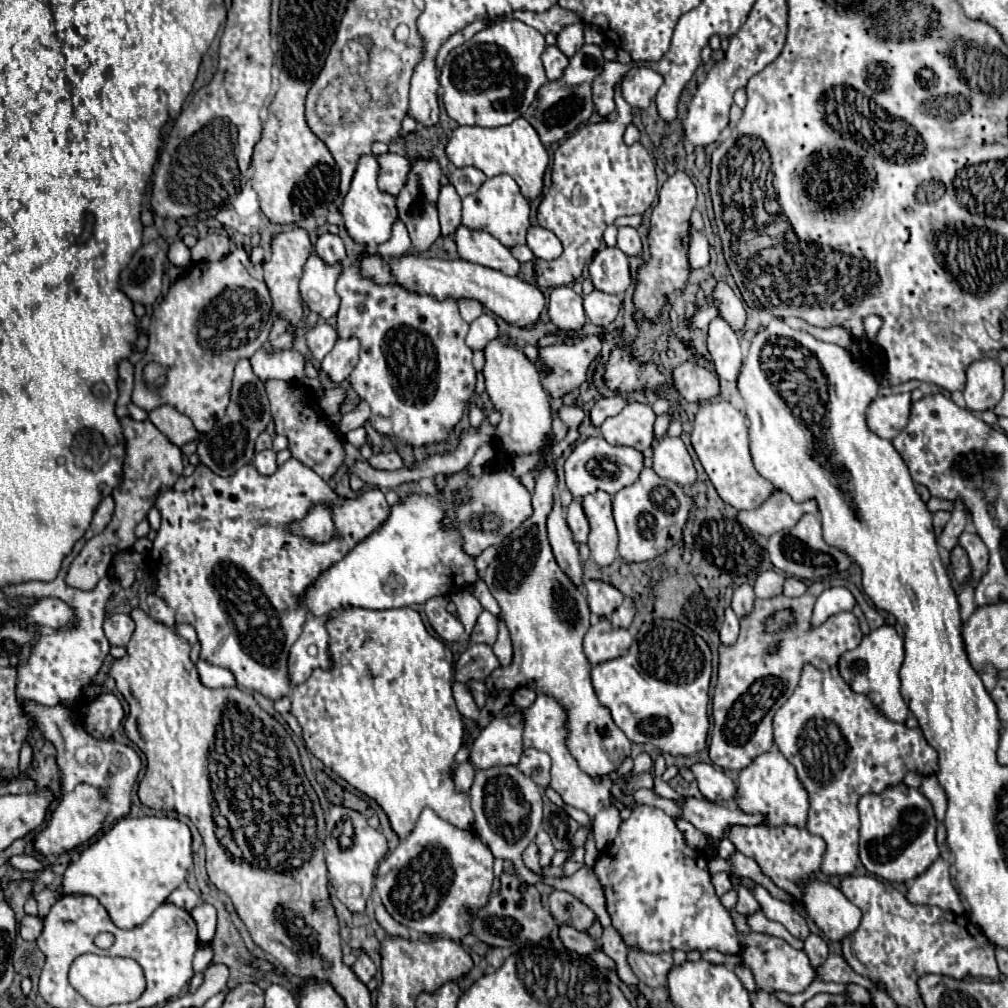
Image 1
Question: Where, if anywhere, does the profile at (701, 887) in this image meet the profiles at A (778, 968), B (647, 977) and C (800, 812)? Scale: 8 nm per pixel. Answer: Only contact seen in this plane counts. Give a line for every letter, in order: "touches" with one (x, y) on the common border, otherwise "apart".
A: touches (739, 943)
B: touches (646, 951)
C: apart

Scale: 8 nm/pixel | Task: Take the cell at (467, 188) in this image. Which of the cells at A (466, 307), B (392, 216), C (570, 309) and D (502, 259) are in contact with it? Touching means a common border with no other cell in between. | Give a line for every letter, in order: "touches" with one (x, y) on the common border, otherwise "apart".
A: apart
B: apart
C: apart
D: apart

